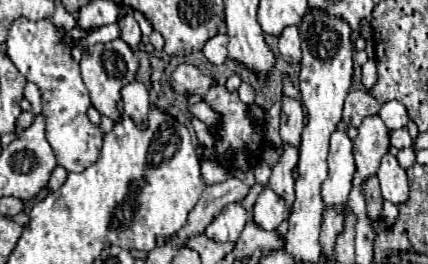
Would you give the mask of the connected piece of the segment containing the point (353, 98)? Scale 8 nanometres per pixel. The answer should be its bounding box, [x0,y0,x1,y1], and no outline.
[343,91,381,129]

